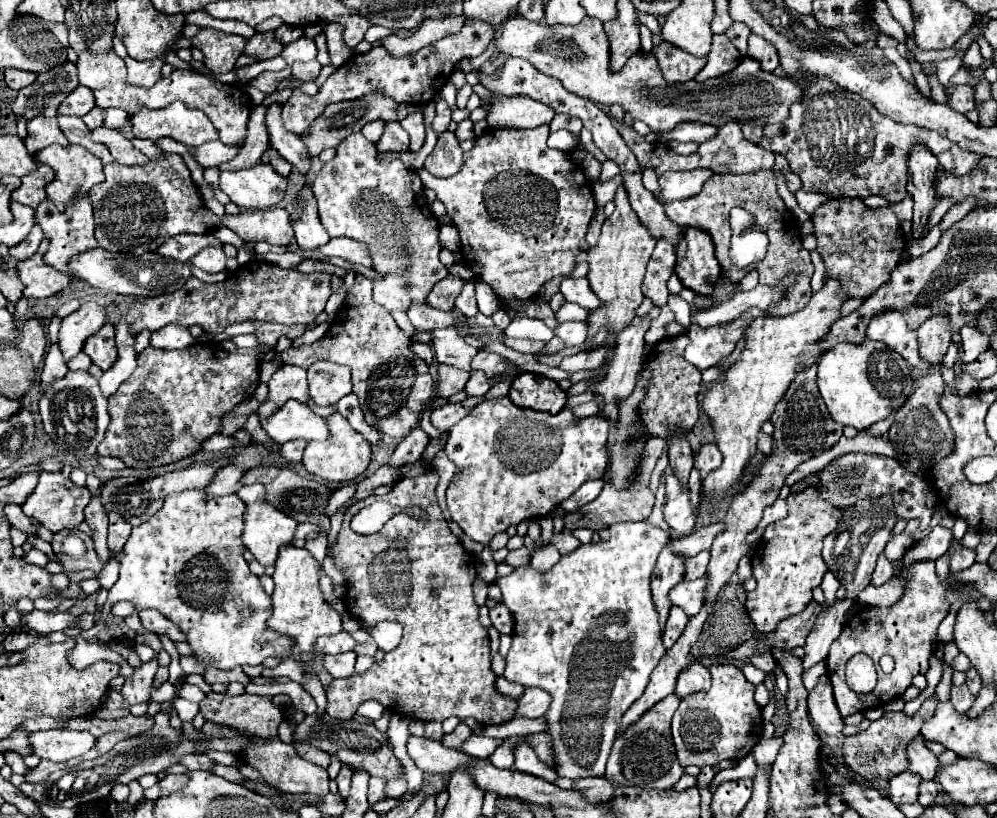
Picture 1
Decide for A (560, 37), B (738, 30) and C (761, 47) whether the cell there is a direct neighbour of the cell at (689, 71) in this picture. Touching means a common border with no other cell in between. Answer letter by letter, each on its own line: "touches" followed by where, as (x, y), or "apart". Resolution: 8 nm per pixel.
A: touches (663, 76)
B: apart
C: apart

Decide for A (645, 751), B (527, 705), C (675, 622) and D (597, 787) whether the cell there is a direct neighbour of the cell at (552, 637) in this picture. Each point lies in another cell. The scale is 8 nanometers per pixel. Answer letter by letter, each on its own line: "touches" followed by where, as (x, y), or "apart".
A: touches (609, 753)
B: touches (544, 691)
C: touches (662, 640)
D: touches (589, 776)

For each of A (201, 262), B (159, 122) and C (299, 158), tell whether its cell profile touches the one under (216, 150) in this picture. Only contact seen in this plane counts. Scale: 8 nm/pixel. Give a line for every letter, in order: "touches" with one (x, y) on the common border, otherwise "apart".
A: apart
B: touches (206, 142)
C: apart

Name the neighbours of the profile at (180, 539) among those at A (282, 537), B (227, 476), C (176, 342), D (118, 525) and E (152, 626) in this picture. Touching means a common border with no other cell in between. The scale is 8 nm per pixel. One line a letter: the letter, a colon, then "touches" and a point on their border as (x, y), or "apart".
A: touches (243, 520)
B: touches (217, 496)
C: apart
D: touches (127, 539)
E: touches (166, 618)

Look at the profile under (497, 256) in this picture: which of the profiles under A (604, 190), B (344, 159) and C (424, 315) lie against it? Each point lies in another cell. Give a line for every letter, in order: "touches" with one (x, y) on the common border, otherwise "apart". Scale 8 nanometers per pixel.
A: touches (593, 195)
B: touches (420, 179)
C: apart

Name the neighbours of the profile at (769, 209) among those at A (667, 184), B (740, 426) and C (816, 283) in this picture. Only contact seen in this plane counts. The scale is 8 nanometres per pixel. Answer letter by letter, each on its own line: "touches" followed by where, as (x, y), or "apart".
A: touches (692, 196)
B: touches (792, 312)
C: touches (812, 273)

